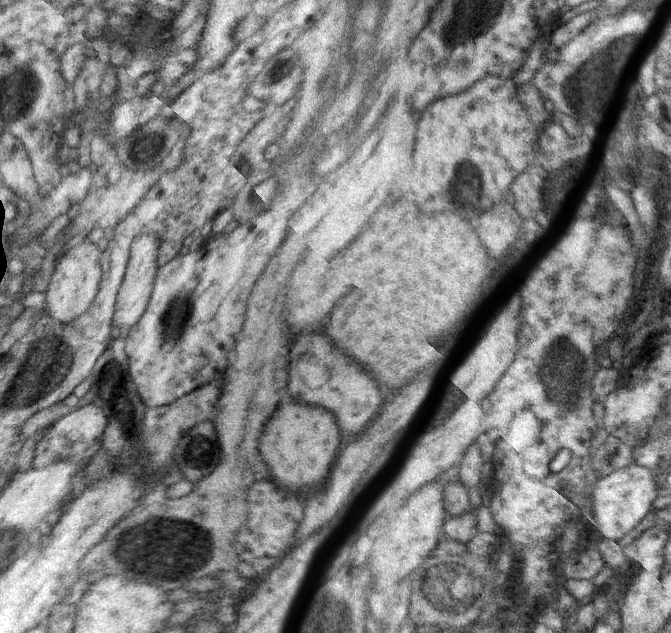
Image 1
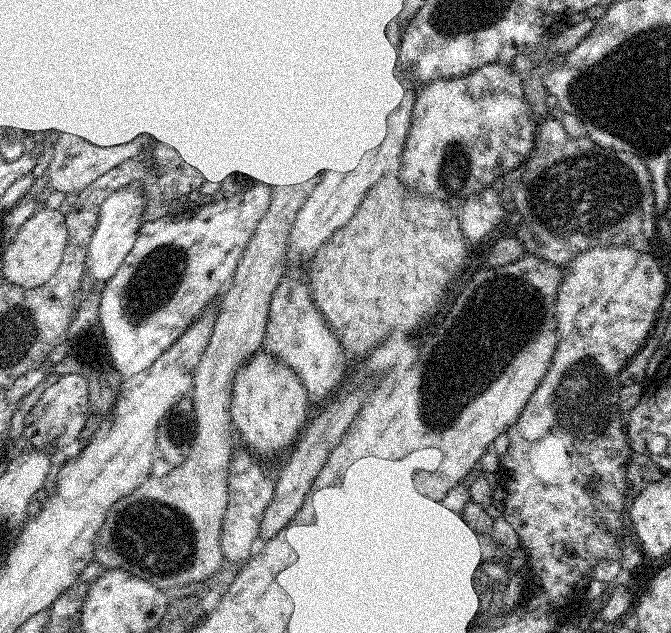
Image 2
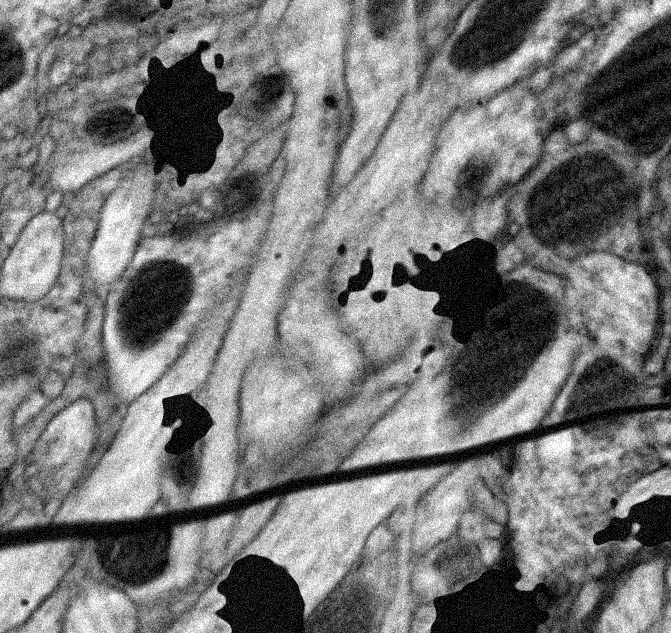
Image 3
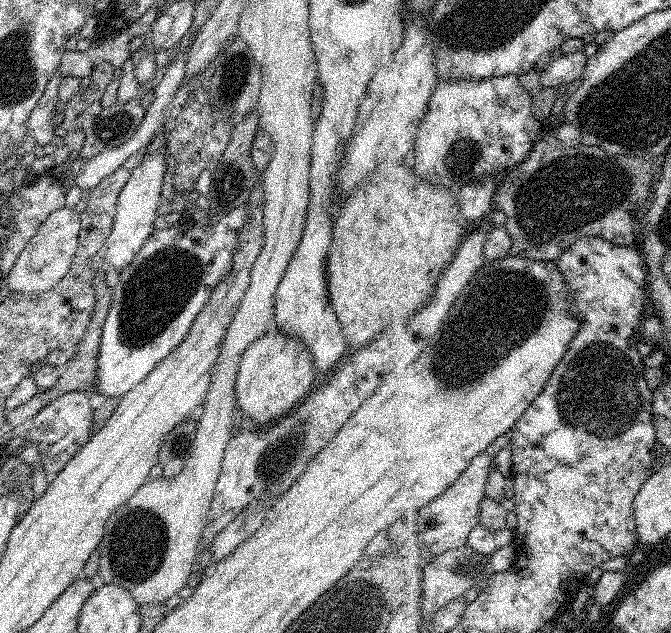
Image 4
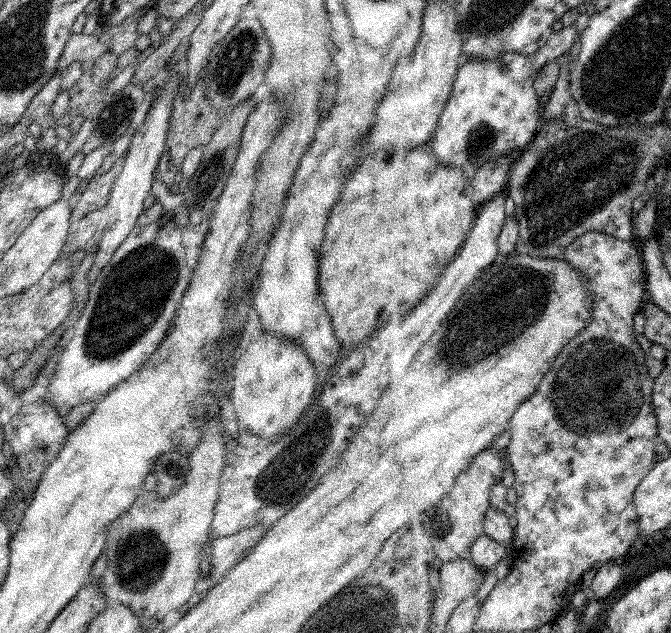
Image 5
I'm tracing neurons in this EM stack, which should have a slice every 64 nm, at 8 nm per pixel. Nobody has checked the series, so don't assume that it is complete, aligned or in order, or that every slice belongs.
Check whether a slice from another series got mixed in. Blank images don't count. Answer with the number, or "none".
none

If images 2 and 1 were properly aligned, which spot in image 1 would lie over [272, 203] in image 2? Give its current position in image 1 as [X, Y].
[279, 236]

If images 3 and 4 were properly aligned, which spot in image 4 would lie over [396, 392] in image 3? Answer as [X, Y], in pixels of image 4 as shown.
[370, 382]

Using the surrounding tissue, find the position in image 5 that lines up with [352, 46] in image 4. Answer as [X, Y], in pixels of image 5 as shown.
[372, 43]

